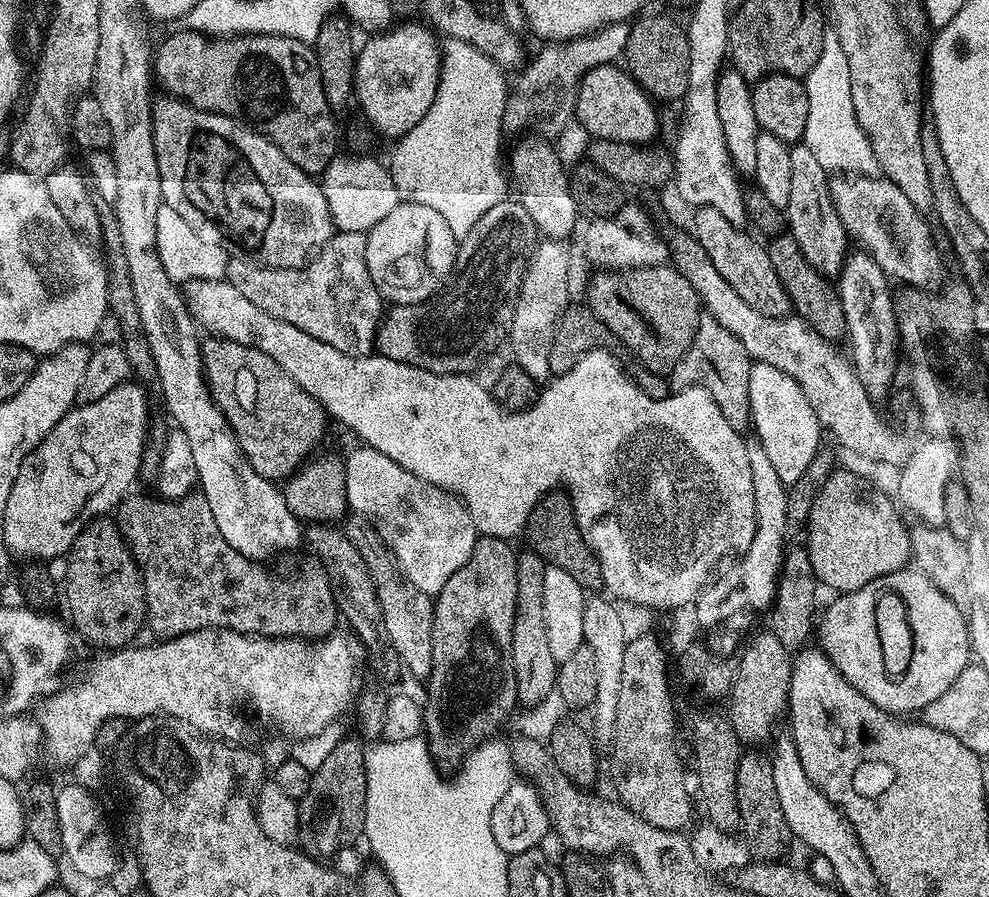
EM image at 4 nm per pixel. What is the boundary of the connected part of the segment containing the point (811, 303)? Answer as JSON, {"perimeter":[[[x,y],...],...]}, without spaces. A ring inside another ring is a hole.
{"perimeter":[[[792,235],[771,237],[767,249],[770,266],[774,266],[774,274],[778,274],[778,282],[782,282],[795,315],[805,320],[815,332],[822,334],[822,338],[839,341],[839,336],[843,337],[846,333],[846,314],[842,314],[842,302],[840,295],[836,293],[835,283],[818,270],[814,270],[810,262],[806,262],[806,254],[798,250],[798,242]]]}

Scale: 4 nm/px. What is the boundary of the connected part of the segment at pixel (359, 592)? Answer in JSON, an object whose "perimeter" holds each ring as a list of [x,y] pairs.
{"perimeter":[[[309,523],[306,528],[306,544],[309,544],[316,553],[315,559],[323,564],[328,582],[332,585],[332,592],[336,595],[337,609],[357,628],[364,632],[368,628],[368,620],[374,622],[380,620],[380,603],[376,593],[376,583],[372,581],[370,570],[366,562],[362,562],[362,554],[350,542],[350,538],[344,535],[339,527],[326,524]]]}

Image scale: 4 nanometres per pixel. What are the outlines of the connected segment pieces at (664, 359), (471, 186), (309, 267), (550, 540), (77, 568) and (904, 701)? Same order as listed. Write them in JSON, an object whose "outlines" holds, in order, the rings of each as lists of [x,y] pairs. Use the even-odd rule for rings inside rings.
{"outlines":[[[[671,263],[625,272],[600,270],[588,284],[586,307],[654,374],[667,377],[700,328],[702,305],[694,286]]],[[[445,39],[440,49],[440,81],[434,102],[430,110],[426,110],[422,122],[395,141],[390,171],[401,201],[418,202],[438,210],[438,214],[442,214],[442,219],[450,225],[450,234],[458,238],[470,234],[478,218],[482,218],[486,210],[498,206],[498,202],[502,202],[510,192],[505,169],[504,172],[500,169],[502,114],[510,91],[509,81],[504,81],[504,76],[505,69],[486,58],[482,50],[474,50],[470,42]]],[[[337,231],[326,247],[303,268],[269,268],[254,260],[246,260],[243,256],[233,256],[228,261],[226,278],[234,286],[234,290],[250,298],[254,306],[262,306],[266,314],[274,314],[274,318],[282,318],[282,322],[290,322],[290,326],[306,330],[310,338],[318,338],[318,342],[326,342],[334,346],[334,350],[342,350],[342,354],[367,356],[373,351],[376,332],[380,329],[386,311],[386,301],[374,286],[370,270],[366,266],[367,241],[365,233]]],[[[553,490],[547,492],[543,501],[536,505],[528,516],[526,525],[527,547],[544,559],[545,564],[566,570],[573,576],[574,582],[584,588],[585,593],[596,594],[604,588],[600,559],[590,550],[586,538],[582,538],[582,530],[578,530],[576,511],[572,508],[572,500],[567,491]]],[[[97,518],[89,520],[78,538],[72,543],[72,548],[66,554],[68,562],[68,578],[63,581],[62,588],[68,591],[68,612],[72,615],[70,624],[77,633],[81,632],[86,639],[100,650],[119,650],[131,645],[139,630],[140,624],[146,620],[146,605],[144,603],[144,582],[140,579],[140,568],[136,564],[132,551],[120,532],[117,521],[112,518]]],[[[919,570],[908,571],[891,572],[882,578],[874,578],[874,582],[866,582],[866,586],[862,586],[858,590],[837,595],[836,601],[825,612],[823,609],[822,619],[818,624],[818,632],[824,635],[823,647],[832,657],[836,669],[846,678],[846,682],[850,682],[850,686],[854,686],[854,690],[866,694],[866,698],[870,698],[870,702],[874,702],[874,706],[893,714],[923,713],[924,708],[930,706],[930,702],[934,702],[934,698],[946,694],[946,690],[950,690],[950,686],[954,686],[954,678],[958,678],[958,674],[962,674],[962,670],[970,663],[972,656],[972,644],[968,640],[968,622],[961,605],[946,598],[946,594],[942,594],[942,590],[938,590],[938,586],[934,586],[934,582],[930,582],[930,578],[926,578]]]]}

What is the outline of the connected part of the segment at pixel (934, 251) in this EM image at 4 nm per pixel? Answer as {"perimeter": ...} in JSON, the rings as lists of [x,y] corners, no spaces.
{"perimeter":[[[844,174],[838,177],[835,177],[829,183],[829,192],[831,194],[831,200],[834,202],[835,212],[839,216],[839,220],[842,222],[844,226],[844,231],[848,233],[849,237],[856,241],[858,240],[861,244],[859,244],[865,251],[869,252],[870,255],[874,258],[878,266],[882,267],[884,273],[887,274],[889,279],[902,280],[904,284],[910,285],[911,287],[919,287],[919,288],[928,288],[931,287],[932,283],[934,283],[942,274],[942,256],[940,254],[940,250],[936,244],[936,240],[934,238],[934,234],[932,232],[931,226],[924,220],[923,216],[925,216],[921,209],[916,208],[912,202],[910,202],[910,198],[906,197],[906,194],[902,193],[902,190],[898,189],[898,186],[894,186],[893,183],[890,183],[887,178],[882,176],[870,177],[870,176],[857,176],[852,174]]]}

